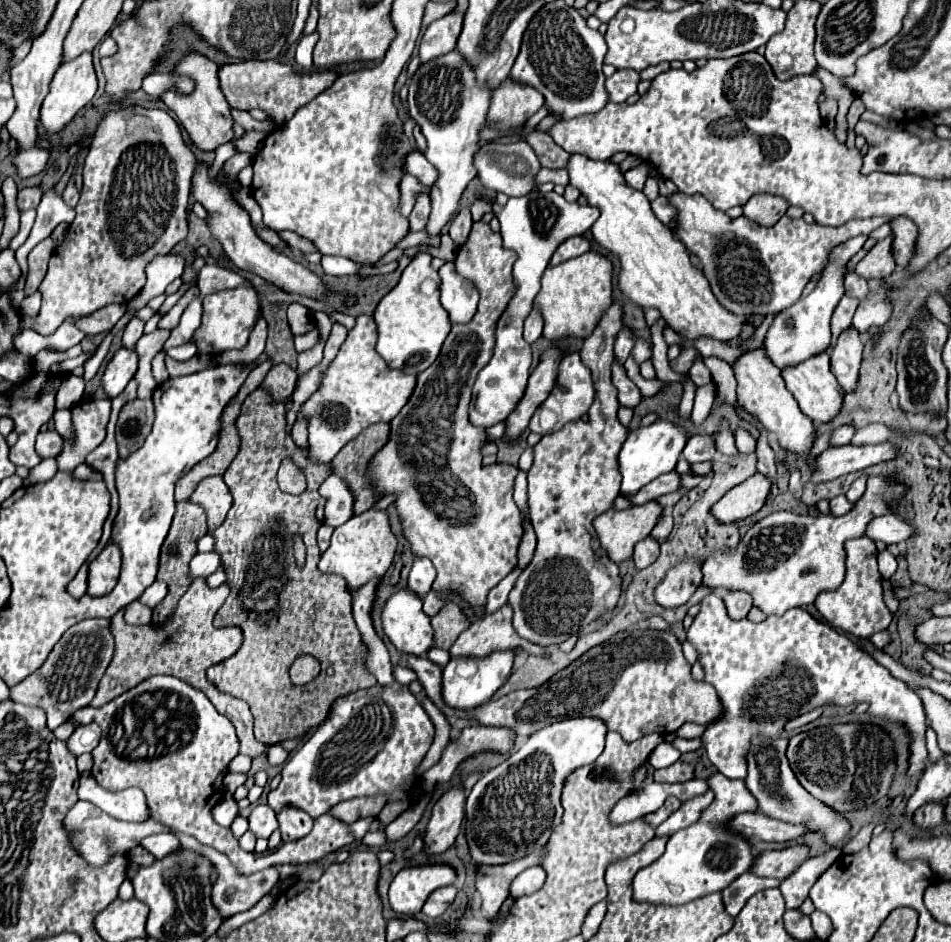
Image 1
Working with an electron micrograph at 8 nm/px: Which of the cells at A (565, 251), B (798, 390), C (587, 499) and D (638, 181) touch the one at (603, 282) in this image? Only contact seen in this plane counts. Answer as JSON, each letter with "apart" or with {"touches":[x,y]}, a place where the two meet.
{"A":{"touches":[569,258]},"B":"apart","C":{"touches":[598,320]},"D":"apart"}

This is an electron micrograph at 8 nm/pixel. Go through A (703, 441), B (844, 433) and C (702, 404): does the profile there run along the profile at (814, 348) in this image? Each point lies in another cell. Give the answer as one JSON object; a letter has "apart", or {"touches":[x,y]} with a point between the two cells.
{"A":"apart","B":"apart","C":"apart"}

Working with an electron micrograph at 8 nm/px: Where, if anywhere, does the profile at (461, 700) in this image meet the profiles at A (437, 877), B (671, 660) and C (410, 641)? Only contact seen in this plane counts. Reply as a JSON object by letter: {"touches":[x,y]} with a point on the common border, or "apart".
{"A":"apart","B":{"touches":[454,706]},"C":"apart"}

